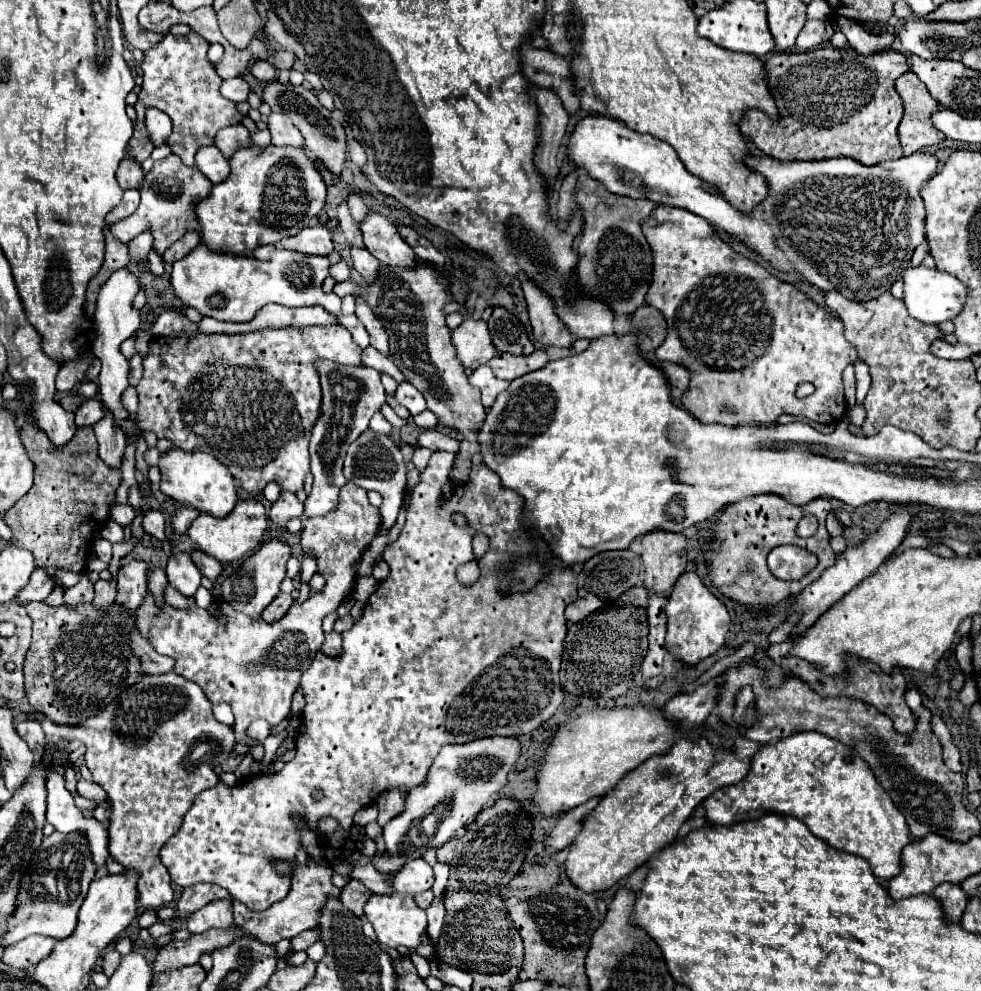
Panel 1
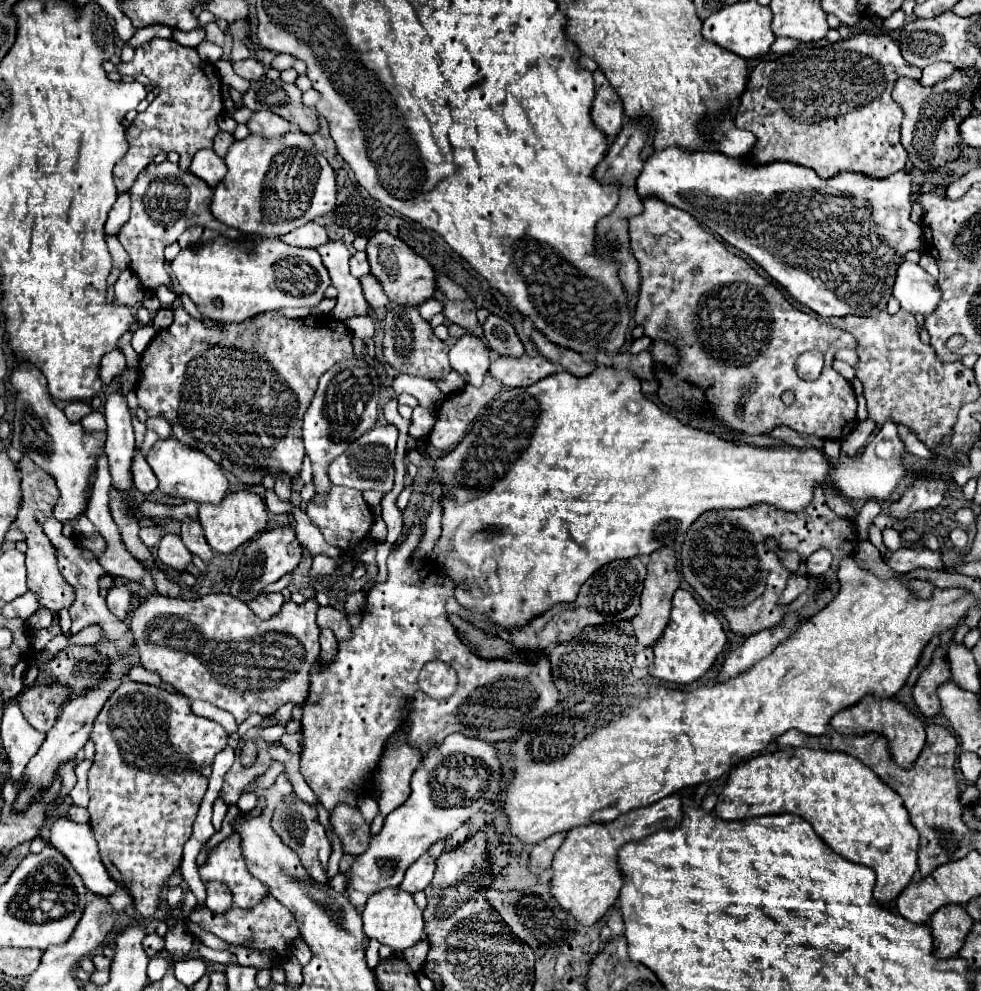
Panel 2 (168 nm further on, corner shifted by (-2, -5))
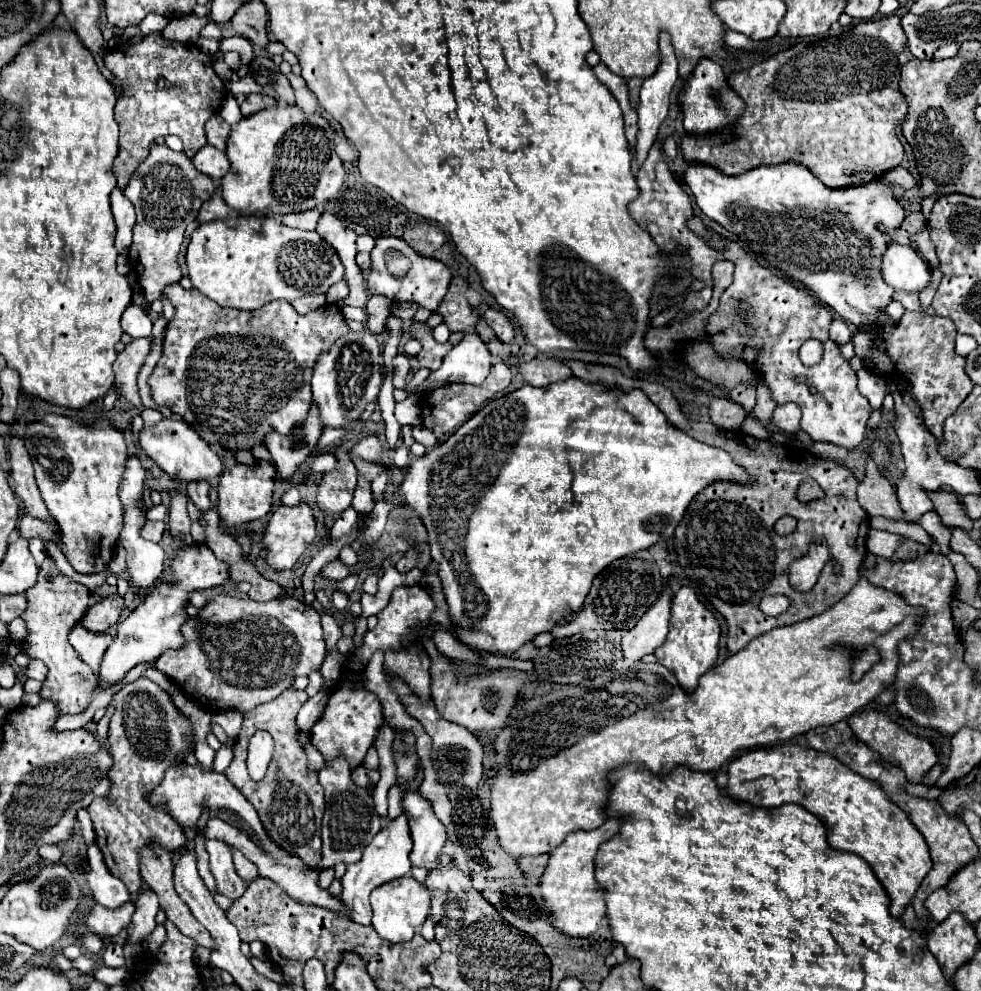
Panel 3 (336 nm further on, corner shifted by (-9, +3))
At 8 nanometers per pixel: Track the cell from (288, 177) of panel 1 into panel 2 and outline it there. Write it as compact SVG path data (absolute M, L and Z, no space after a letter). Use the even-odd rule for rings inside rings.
M288 132L272 140L256 134L236 140L224 162L228 174L214 188L210 210L216 220L246 236L280 238L302 224L326 216L336 206L334 170L302 132Z

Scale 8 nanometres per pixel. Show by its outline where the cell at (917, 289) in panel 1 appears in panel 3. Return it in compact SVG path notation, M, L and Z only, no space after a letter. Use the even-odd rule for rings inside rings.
M897 242L887 244L881 258L881 274L889 286L907 292L921 292L931 278L931 270L921 258L921 252Z

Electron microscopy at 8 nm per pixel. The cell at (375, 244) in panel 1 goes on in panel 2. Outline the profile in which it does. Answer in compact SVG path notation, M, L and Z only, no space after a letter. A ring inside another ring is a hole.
M386 230L376 232L368 240L366 254L368 254L368 262L370 262L370 272L380 280L390 302L414 306L414 304L426 302L434 294L434 290L436 290L434 268L422 256L418 256L404 240L392 236Z

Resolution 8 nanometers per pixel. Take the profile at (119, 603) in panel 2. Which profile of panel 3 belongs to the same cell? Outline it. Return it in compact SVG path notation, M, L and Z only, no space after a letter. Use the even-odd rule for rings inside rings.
M113 594L109 598L103 598L101 602L87 608L87 612L81 618L81 626L85 630L93 632L93 634L107 632L111 626L117 624L121 608L123 608L123 598L121 596Z

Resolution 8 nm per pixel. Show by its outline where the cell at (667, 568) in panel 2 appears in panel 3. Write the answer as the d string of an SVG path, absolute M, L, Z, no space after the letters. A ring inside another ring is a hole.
M663 592L655 606L639 618L637 626L623 636L621 650L625 660L641 660L643 656L653 654L665 642L669 630L669 606L671 596L669 592Z

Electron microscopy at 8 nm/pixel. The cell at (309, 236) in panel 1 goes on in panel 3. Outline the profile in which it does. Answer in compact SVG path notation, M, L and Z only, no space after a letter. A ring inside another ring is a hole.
M305 210L305 212L293 212L281 216L281 222L289 228L299 230L315 230L315 224L319 222L319 210Z

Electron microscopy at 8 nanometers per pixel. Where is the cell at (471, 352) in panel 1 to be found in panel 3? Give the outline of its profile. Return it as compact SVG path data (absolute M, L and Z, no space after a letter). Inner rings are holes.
M467 332L463 340L453 346L453 350L445 356L443 366L433 372L417 392L427 392L435 384L449 384L449 382L465 382L465 384L483 384L493 364L493 356L489 354L487 346L475 332Z

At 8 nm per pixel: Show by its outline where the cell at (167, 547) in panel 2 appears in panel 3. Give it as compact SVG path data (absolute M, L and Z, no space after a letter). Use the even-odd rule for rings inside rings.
M173 492L171 494L171 502L169 502L169 526L171 526L171 534L173 540L179 544L181 538L179 534L187 534L191 528L191 520L187 516L187 502L189 498L183 492Z

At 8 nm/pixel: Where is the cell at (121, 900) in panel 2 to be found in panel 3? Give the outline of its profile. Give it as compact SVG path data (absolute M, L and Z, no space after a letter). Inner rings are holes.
M127 902L125 906L121 906L117 910L91 910L85 924L91 932L111 938L111 936L121 934L121 930L129 926L133 910L135 908L131 902Z

